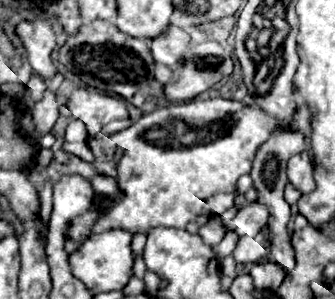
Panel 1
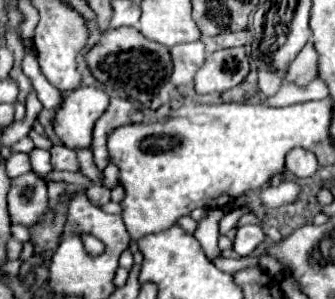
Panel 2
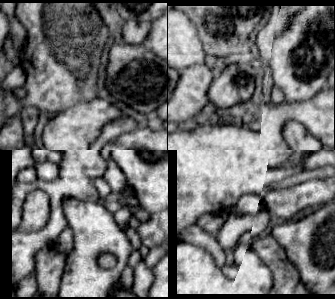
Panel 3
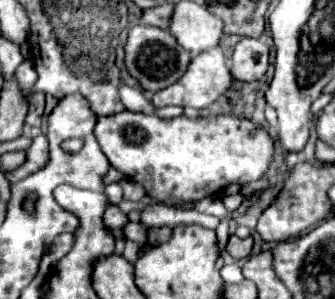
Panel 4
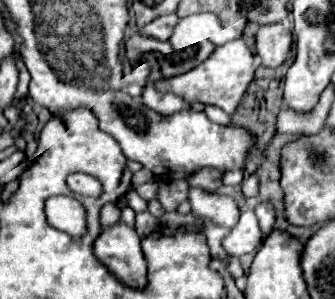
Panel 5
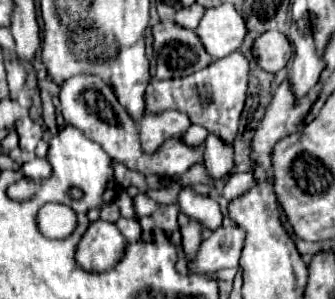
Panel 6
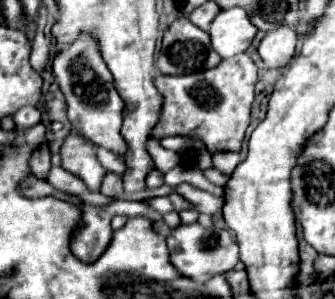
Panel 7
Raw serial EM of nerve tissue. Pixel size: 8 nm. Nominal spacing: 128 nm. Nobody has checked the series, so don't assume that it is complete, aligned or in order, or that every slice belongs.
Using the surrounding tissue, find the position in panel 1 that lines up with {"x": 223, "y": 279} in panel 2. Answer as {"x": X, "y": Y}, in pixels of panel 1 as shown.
{"x": 231, "y": 285}

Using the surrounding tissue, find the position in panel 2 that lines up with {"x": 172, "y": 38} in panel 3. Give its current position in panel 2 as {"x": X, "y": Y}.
{"x": 176, "y": 18}

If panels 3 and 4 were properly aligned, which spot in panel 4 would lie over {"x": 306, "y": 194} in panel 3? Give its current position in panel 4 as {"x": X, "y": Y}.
{"x": 293, "y": 213}

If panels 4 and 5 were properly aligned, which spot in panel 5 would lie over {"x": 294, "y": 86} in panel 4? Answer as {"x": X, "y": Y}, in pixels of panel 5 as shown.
{"x": 306, "y": 76}

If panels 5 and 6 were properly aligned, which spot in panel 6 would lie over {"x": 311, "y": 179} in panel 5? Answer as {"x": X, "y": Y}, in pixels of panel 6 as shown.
{"x": 299, "y": 189}

